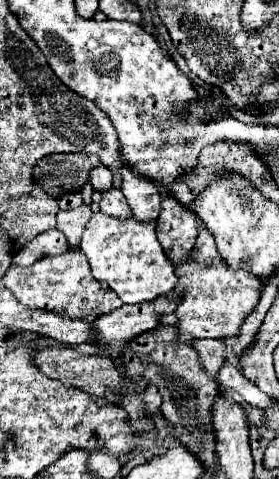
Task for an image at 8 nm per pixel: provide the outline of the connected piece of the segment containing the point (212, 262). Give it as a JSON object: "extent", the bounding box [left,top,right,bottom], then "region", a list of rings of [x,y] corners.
{"extent":[175,229,263,345],"region":[[[201,229],[195,241],[195,247],[187,261],[175,265],[177,285],[175,293],[179,293],[179,301],[175,307],[177,315],[177,341],[193,345],[195,339],[235,339],[239,337],[239,329],[245,321],[245,317],[257,307],[261,299],[263,281],[257,275],[251,275],[251,271],[245,271],[245,267],[231,269],[227,261],[219,255],[215,247],[215,239],[209,229]]]}

